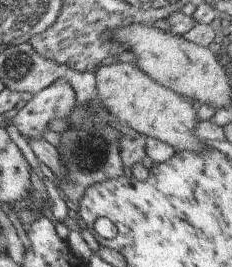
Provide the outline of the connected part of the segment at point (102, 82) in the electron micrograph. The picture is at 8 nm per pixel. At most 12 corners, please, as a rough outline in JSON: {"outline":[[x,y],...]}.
{"outline":[[132,62],[93,72],[98,102],[121,125],[176,152],[195,110]]}

